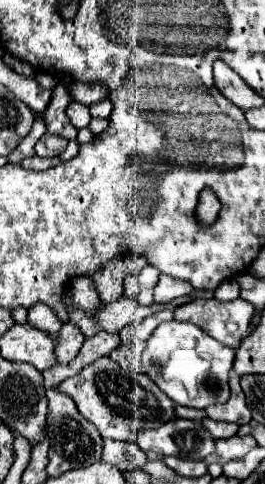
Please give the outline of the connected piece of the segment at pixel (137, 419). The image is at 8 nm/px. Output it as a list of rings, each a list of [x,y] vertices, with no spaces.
[[[100,357],[96,363],[84,367],[80,375],[66,379],[60,387],[62,393],[66,393],[78,407],[78,411],[96,425],[102,437],[116,439],[116,441],[136,441],[136,433],[142,429],[160,427],[172,417],[174,403],[160,391],[146,391],[128,371],[120,369],[110,357]]]

